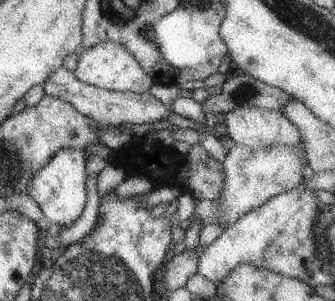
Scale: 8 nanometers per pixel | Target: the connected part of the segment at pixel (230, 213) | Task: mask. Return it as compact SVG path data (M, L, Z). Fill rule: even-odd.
M236 144L228 150L223 166L225 184L220 197L217 200L197 200L191 216L200 219L203 227L208 223L233 224L245 213L264 205L271 197L302 184L305 163L299 147L276 144L253 150L244 144Z

